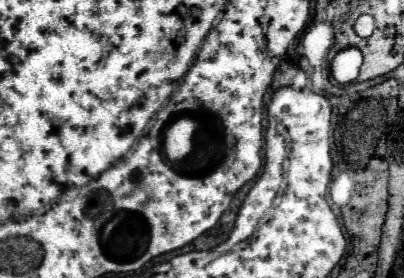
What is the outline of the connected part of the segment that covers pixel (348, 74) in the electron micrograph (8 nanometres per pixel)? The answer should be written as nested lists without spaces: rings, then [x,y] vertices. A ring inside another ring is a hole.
[[[350,46],[346,50],[340,50],[334,56],[334,60],[330,64],[330,70],[332,70],[332,76],[334,76],[336,82],[350,84],[358,78],[360,66],[362,66],[362,52],[360,52],[360,48]]]

